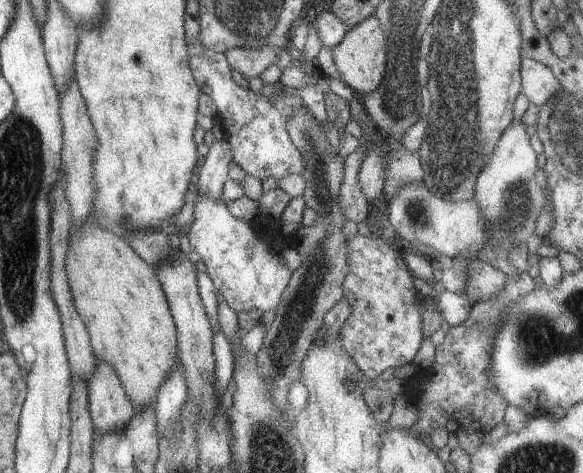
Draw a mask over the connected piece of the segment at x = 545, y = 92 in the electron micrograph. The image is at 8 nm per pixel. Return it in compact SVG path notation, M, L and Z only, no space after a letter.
M522 56L520 64L521 93L530 104L542 106L550 96L558 92L558 80L550 68L541 62Z

